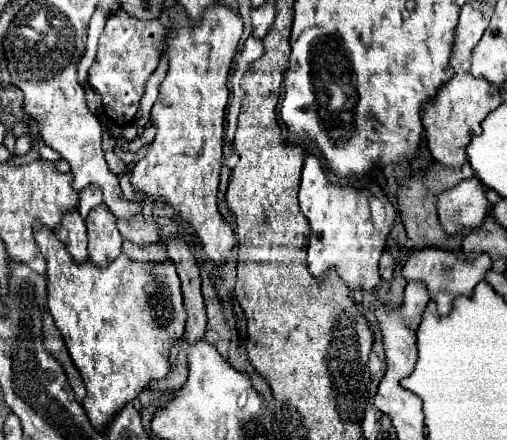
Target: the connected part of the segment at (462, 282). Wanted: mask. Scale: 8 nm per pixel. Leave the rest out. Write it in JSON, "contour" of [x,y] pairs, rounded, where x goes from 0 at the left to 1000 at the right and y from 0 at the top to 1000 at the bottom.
{"contour":[[[838,566],[838,570],[815,570],[795,607],[799,639],[830,639],[838,643],[846,661],[846,680],[862,689],[862,711],[882,716],[886,698],[893,693],[893,680],[905,670],[933,670],[933,657],[945,639],[957,634],[957,620],[968,611],[968,584],[945,580],[937,589],[921,589],[913,575],[890,575],[870,566]]]}

